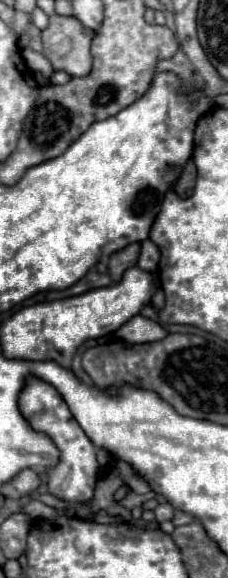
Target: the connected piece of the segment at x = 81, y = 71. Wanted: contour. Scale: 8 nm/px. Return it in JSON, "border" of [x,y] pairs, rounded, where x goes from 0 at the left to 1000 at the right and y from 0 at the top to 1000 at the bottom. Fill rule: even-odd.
{"border":[[[219,28],[219,45],[184,52],[193,97],[228,107],[237,121],[281,121],[307,131],[377,131],[404,118],[395,55],[325,31]]]}

